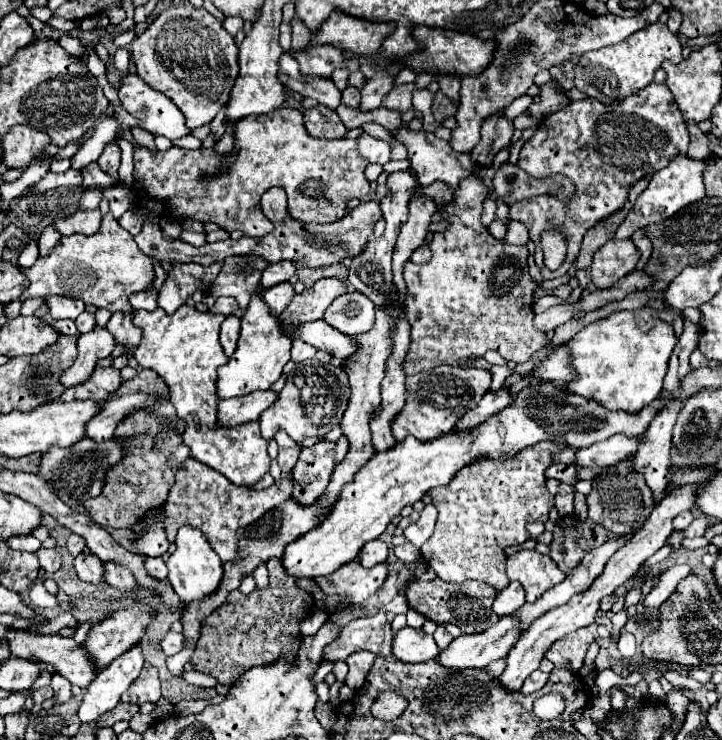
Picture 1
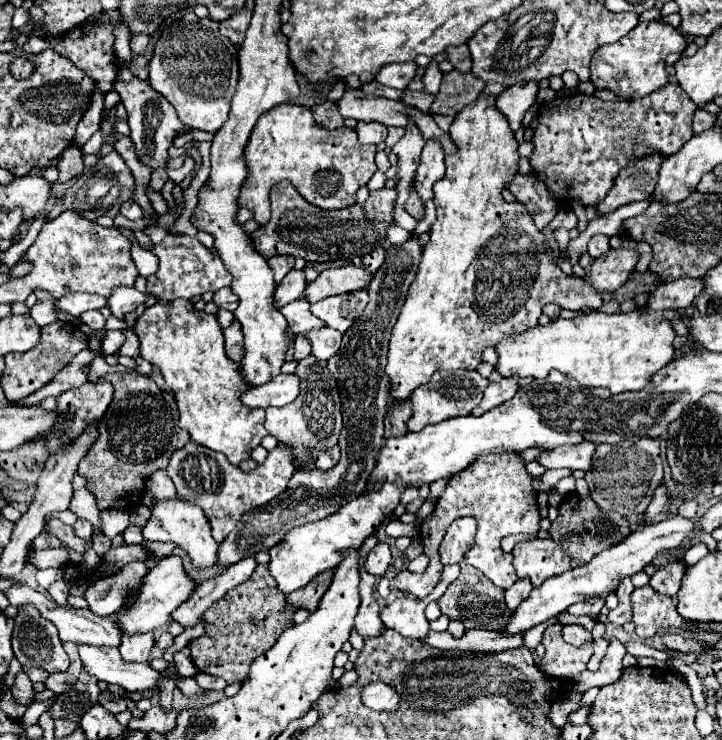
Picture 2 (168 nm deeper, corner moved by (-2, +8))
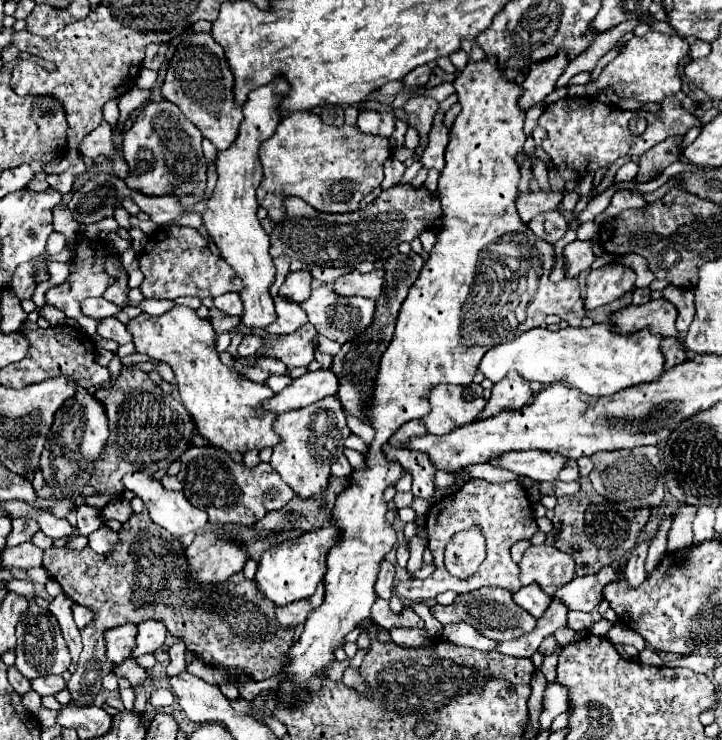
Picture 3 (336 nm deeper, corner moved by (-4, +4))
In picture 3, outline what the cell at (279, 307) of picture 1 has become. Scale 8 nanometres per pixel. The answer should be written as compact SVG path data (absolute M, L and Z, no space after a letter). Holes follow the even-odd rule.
M308 270L292 272L284 280L284 284L280 288L280 296L294 300L294 302L304 302L310 296L310 282L312 282L312 276Z

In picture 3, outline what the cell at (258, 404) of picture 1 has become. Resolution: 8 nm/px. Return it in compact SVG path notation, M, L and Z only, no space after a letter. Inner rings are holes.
M316 370L294 380L294 384L290 384L286 390L270 398L264 408L274 414L282 414L288 410L310 406L326 396L336 396L336 392L338 376L334 376L334 372L330 370Z

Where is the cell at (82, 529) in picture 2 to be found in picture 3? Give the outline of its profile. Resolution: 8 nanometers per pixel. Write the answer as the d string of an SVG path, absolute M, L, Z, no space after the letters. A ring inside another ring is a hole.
M80 506L78 508L78 530L82 536L90 536L94 530L98 530L104 522L102 508L92 506Z

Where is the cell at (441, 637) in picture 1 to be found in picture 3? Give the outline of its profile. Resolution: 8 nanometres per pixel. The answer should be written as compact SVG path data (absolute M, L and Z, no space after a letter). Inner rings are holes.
M448 624L448 626L444 626L442 638L452 642L452 644L470 646L470 648L476 648L476 650L482 650L482 652L492 652L498 646L498 642L484 638L482 634L478 634L468 624Z

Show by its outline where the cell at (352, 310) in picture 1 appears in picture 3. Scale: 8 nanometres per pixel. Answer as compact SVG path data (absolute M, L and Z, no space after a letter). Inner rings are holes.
M320 286L320 288L314 288L310 298L304 300L300 306L308 314L308 322L318 330L318 334L326 336L328 340L346 344L354 340L354 336L358 336L362 328L370 326L370 320L374 318L376 302L370 298L360 298L360 296L350 296L350 298L338 296L330 286Z

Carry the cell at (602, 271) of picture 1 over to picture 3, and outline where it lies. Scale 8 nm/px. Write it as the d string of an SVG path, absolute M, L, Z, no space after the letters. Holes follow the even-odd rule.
M618 262L592 270L586 278L584 308L592 310L622 298L626 292L634 288L634 280L636 280L634 272Z

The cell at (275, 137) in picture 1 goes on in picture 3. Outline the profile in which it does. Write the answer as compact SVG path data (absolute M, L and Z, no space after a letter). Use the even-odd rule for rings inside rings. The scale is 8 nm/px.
M290 112L278 124L274 136L262 142L260 146L260 162L264 166L264 180L258 188L258 204L268 210L272 222L282 222L286 218L286 206L282 202L290 196L302 198L306 204L316 208L318 212L328 214L344 214L358 210L360 200L378 188L384 180L382 166L392 156L388 138L362 134L358 126L328 126L314 112Z

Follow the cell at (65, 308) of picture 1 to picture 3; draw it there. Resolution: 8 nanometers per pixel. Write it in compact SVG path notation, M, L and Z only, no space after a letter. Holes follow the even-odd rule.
M86 298L82 302L82 314L90 316L90 318L108 318L108 316L116 316L120 312L120 308L112 302L108 302L106 298Z

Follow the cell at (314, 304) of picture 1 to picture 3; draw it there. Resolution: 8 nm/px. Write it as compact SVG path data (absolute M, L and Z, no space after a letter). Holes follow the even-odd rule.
M372 270L368 274L348 272L340 276L334 284L334 290L340 296L362 296L362 298L378 298L384 288L384 272Z

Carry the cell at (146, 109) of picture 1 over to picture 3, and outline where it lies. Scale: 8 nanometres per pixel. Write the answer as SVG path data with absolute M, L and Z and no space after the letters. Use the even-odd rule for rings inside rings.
M168 100L146 104L132 128L124 134L124 160L130 168L124 182L128 188L146 196L202 196L206 190L208 160L202 154L200 142L202 132L186 120L176 104Z

